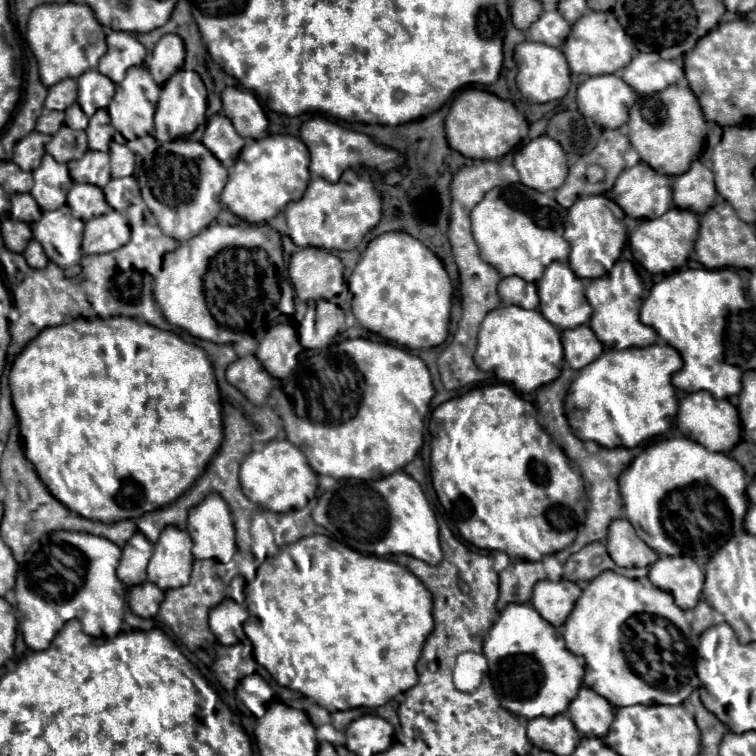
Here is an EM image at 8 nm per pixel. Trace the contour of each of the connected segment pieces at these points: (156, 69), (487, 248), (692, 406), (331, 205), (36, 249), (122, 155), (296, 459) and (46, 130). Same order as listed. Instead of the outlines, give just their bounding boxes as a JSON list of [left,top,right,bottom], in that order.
[[148,34,184,84],[470,198,568,282],[676,390,742,452],[286,170,382,250],[24,240,48,268],[110,144,134,178],[240,440,318,512],[36,112,64,134]]

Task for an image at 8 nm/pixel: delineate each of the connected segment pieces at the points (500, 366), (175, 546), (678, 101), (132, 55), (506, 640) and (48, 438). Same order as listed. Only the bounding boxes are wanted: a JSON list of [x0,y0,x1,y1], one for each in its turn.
[[474,306,564,392],[148,526,192,590],[628,86,706,176],[98,32,146,82],[484,604,584,720],[10,318,222,524]]

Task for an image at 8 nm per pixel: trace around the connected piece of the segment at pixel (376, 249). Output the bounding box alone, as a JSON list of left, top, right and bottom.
[348,232,452,350]

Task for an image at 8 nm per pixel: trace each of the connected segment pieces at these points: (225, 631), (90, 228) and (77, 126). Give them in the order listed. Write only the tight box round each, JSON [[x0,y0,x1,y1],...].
[[210,600,248,644],[84,212,130,254],[66,104,88,130]]

